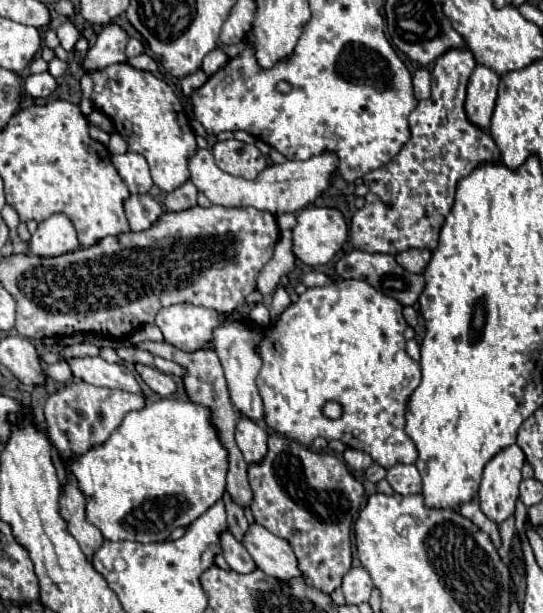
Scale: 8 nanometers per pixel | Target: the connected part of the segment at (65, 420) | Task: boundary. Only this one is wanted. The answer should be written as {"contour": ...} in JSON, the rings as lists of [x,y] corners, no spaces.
{"contour":[[[86,383],[72,385],[72,387],[64,387],[64,389],[56,391],[54,395],[50,395],[46,401],[46,407],[44,407],[50,441],[54,443],[56,451],[62,457],[74,457],[74,455],[88,451],[88,447],[92,447],[92,445],[104,443],[118,429],[120,421],[124,419],[124,415],[128,411],[144,407],[142,395],[100,389],[100,387],[92,387]]]}

